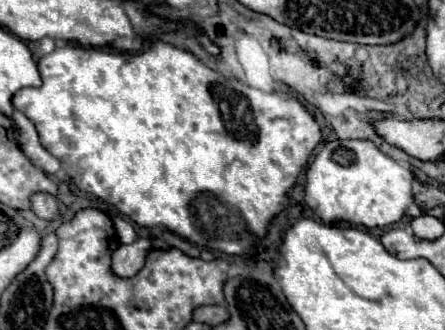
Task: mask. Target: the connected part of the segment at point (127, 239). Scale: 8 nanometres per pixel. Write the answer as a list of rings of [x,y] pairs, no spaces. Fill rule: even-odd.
[[[115,216],[113,218],[113,224],[115,224],[115,230],[117,230],[117,236],[123,244],[131,244],[135,238],[137,238],[137,232],[133,228],[133,224],[129,224],[125,218],[121,216]]]

